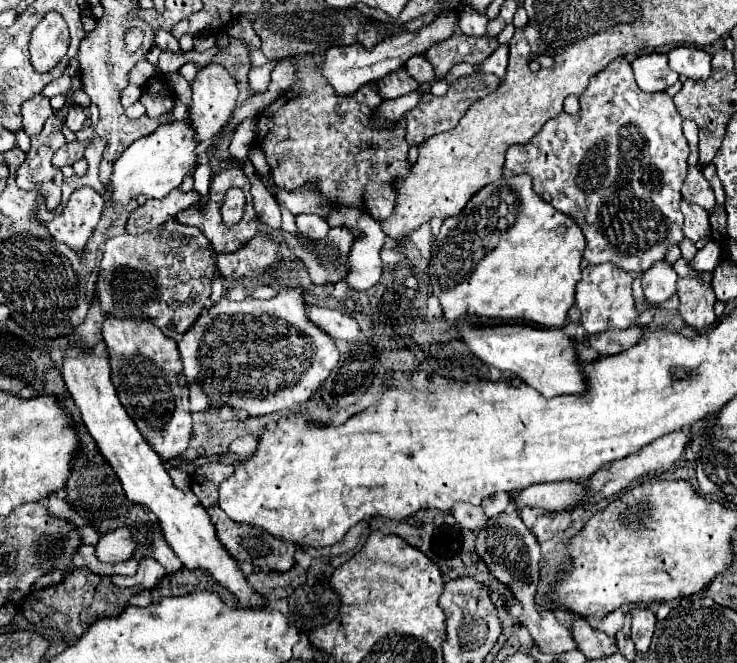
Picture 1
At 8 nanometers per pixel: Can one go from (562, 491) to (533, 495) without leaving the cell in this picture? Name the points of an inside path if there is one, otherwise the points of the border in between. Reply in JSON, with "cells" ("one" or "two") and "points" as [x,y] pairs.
{"cells":"one","points":[[559,490]]}

